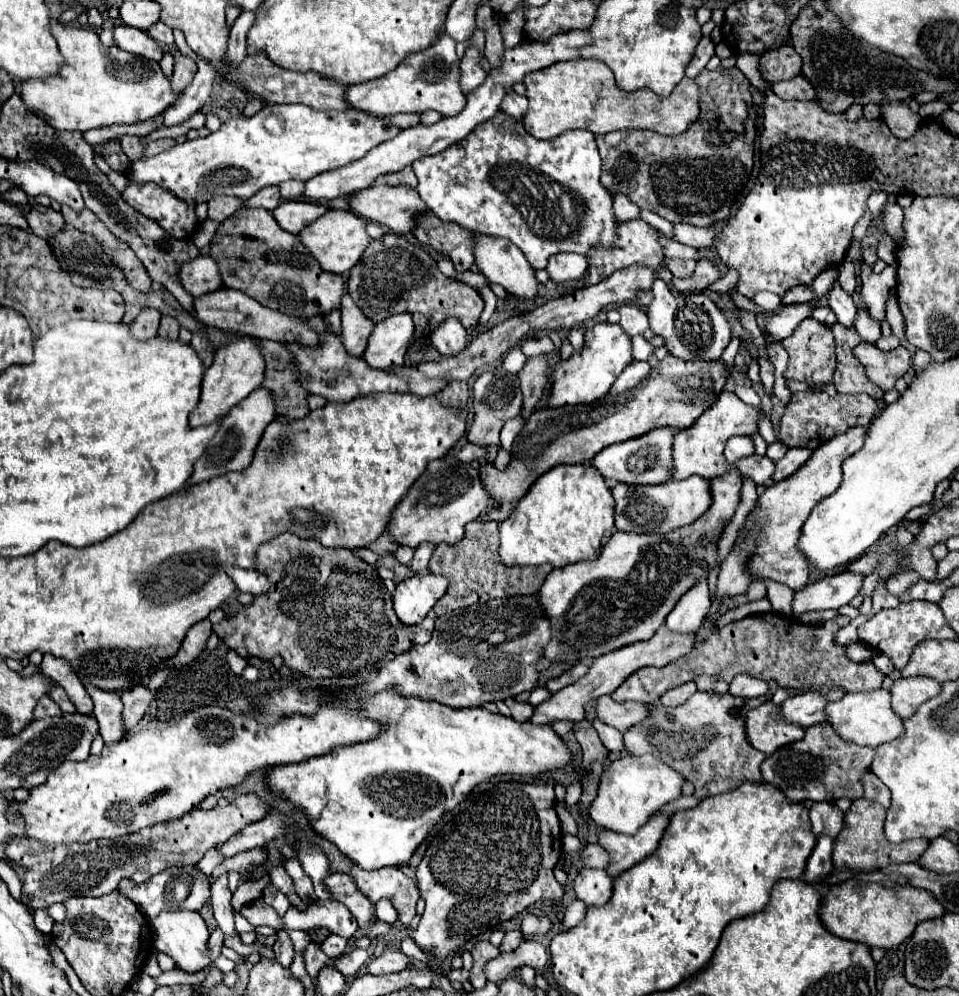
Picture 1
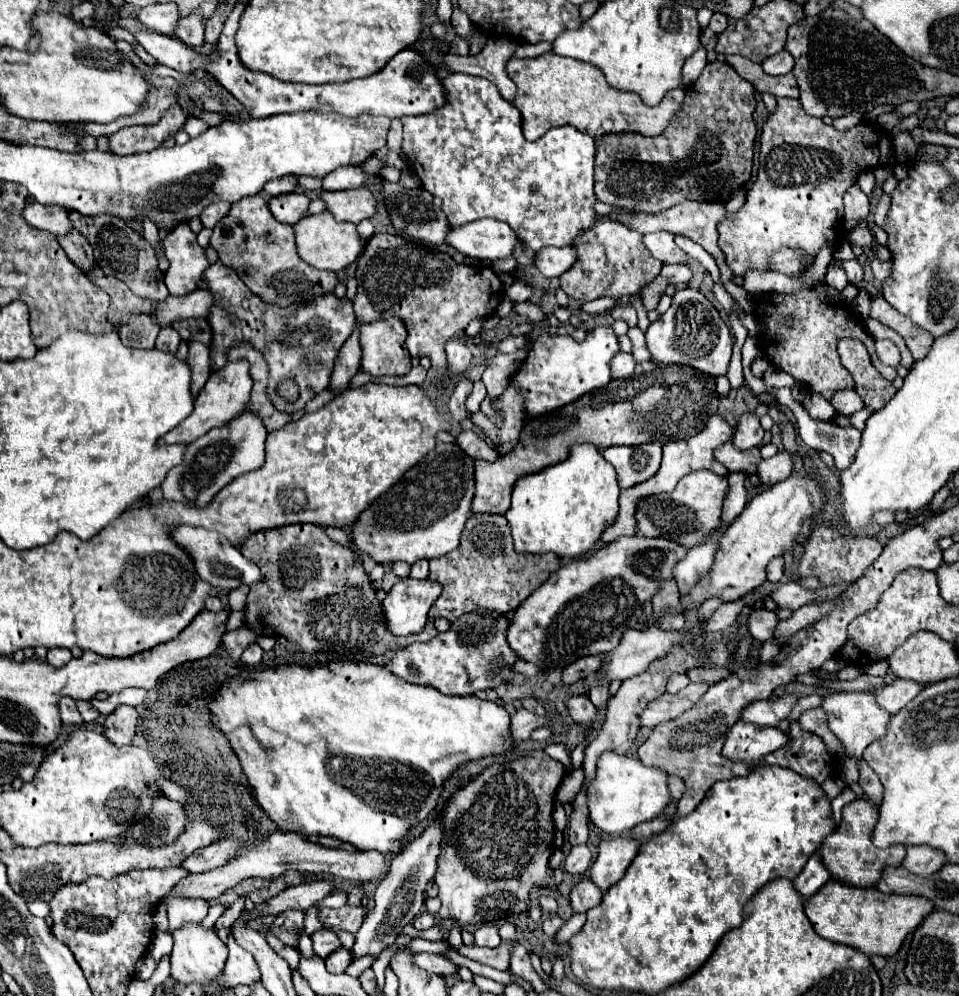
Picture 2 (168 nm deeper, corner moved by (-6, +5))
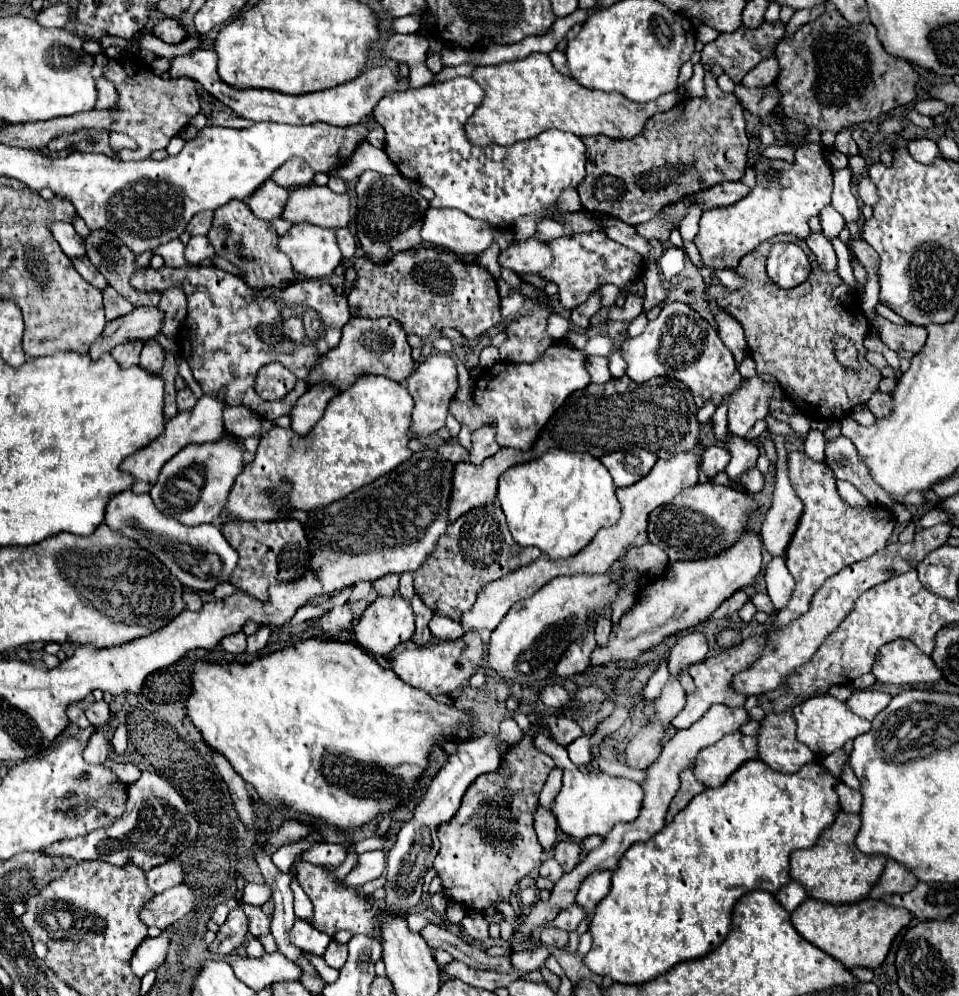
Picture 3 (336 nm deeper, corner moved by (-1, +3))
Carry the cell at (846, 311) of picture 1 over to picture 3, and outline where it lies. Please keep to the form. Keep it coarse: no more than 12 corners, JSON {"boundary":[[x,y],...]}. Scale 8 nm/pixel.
{"boundary":[[823,234],[805,242],[817,256],[821,270],[837,270],[835,250]]}

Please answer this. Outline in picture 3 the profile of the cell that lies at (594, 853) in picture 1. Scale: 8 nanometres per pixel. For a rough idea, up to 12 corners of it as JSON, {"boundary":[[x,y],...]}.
{"boundary":[[553,858],[541,864],[539,874],[557,882],[565,872]]}

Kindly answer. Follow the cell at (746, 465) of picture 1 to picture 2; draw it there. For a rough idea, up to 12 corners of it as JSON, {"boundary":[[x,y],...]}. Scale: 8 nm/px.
{"boundary":[[732,442],[714,450],[730,472],[754,474],[762,460],[758,448],[736,450]]}

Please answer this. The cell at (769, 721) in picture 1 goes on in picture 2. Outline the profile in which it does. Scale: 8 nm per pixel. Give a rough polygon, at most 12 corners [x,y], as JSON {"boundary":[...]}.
{"boundary":[[736,722],[722,756],[732,762],[762,762],[784,746],[776,728]]}

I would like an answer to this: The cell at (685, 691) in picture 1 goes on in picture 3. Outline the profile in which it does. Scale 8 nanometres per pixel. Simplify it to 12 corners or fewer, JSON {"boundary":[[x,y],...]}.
{"boundary":[[667,664],[657,668],[643,690],[645,698],[657,700],[667,678],[671,678]]}

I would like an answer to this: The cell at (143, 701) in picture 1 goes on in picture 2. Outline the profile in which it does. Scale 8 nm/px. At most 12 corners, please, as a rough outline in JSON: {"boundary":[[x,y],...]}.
{"boundary":[[118,706],[104,718],[102,734],[114,746],[132,742],[138,726],[134,706]]}

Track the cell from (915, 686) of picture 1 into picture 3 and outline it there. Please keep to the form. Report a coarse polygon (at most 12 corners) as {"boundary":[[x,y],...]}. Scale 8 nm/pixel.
{"boundary":[[859,690],[847,700],[849,708],[873,720],[891,702],[883,690]]}

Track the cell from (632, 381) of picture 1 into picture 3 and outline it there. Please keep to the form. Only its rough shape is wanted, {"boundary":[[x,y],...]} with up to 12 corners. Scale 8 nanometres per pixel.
{"boundary":[[589,358],[589,374],[595,384],[611,380],[609,360]]}

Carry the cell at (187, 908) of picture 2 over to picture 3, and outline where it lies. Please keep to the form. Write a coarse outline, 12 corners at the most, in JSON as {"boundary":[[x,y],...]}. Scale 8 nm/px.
{"boundary":[[177,924],[147,938],[131,958],[135,976],[163,964]]}

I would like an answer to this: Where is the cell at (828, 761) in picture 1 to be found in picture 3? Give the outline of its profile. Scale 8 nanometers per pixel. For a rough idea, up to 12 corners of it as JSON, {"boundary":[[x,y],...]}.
{"boundary":[[793,708],[763,718],[761,760],[795,774],[817,756],[795,736]]}

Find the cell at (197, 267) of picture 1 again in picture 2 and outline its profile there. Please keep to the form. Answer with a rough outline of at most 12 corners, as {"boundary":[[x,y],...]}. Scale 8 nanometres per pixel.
{"boundary":[[188,224],[162,238],[172,296],[198,288],[206,250]]}

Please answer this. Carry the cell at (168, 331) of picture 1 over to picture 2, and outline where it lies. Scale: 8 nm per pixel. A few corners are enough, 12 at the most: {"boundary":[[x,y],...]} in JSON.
{"boundary":[[174,328],[160,330],[154,348],[174,354],[180,336]]}

